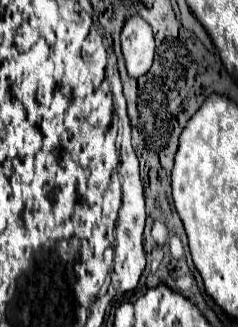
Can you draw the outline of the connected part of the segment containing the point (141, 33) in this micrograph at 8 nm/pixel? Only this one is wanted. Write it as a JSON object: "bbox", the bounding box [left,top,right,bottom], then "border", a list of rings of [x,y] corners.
{"bbox":[122,17,154,77],"border":[[[130,17],[122,27],[122,55],[130,77],[142,77],[152,67],[154,35],[142,17]]]}

